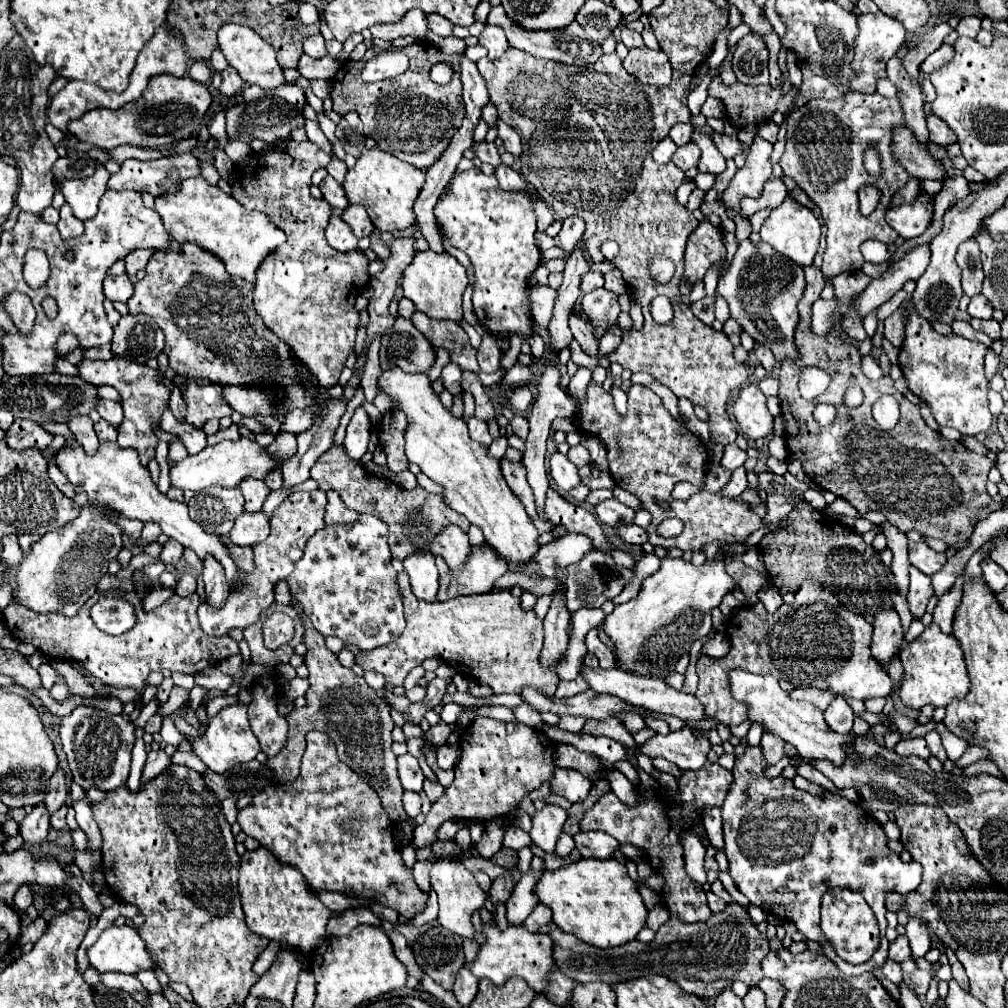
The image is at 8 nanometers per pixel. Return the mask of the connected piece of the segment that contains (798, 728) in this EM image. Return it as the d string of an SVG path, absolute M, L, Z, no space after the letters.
M732 670L730 672L730 692L734 696L734 700L742 702L748 706L748 720L752 724L760 724L766 732L772 732L780 738L784 738L786 742L790 742L800 756L810 758L810 760L828 760L832 764L842 766L848 756L854 752L854 734L838 734L832 732L828 728L828 724L824 722L822 710L818 710L816 706L808 704L808 702L798 702L792 700L790 694L786 694L778 680L772 676L758 676L758 674L750 674L746 670Z

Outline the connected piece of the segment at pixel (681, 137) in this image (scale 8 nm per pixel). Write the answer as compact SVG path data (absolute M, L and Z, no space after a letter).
M676 124L676 126L670 130L670 138L674 140L676 146L684 146L684 144L690 142L692 130L694 130L692 124Z

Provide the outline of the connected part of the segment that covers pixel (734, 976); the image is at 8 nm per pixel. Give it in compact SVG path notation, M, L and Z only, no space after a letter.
M728 902L724 912L710 916L706 922L684 924L682 920L672 920L670 918L668 922L664 922L658 928L656 938L650 944L642 944L642 942L634 940L634 942L628 942L620 948L600 950L600 948L594 948L594 946L578 940L572 934L566 934L560 928L554 928L550 932L550 936L552 936L552 944L554 944L554 956L552 958L556 962L556 970L560 970L564 976L572 978L574 982L582 982L582 984L584 982L606 982L606 984L614 986L614 984L618 984L618 978L620 978L620 982L628 982L628 980L634 980L634 978L640 978L640 976L660 974L660 976L666 976L666 978L674 980L676 984L682 984L682 988L684 988L684 982L686 982L686 992L696 994L704 1000L716 998L722 990L728 990L732 986L732 982L736 982L736 980L740 980L748 986L756 986L756 982L760 982L764 978L760 962L770 950L766 934L762 934L756 928L756 922L750 918L748 908L738 904L738 902Z

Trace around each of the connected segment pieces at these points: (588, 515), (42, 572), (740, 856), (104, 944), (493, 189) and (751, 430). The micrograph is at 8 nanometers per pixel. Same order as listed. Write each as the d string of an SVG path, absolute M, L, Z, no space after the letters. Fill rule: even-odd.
M554 488L548 490L544 512L550 518L550 522L554 522L556 526L564 526L568 532L586 534L592 540L592 544L596 544L596 550L600 550L604 554L610 554L610 546L606 544L608 540L602 532L596 516L582 506L570 504Z
M88 502L76 520L44 534L40 542L32 544L32 552L22 558L18 570L4 576L4 582L10 578L18 580L14 600L40 614L62 612L74 616L80 606L94 596L98 580L108 570L108 562L122 550L122 530L116 518L116 512L110 508ZM106 536L110 536L112 544L106 544Z
M748 745L746 751L742 756L738 756L738 760L734 764L734 770L732 770L734 784L732 784L728 800L724 802L724 808L722 808L724 852L730 862L730 876L732 876L734 884L752 904L760 906L766 914L772 914L778 920L794 922L796 928L806 936L806 940L818 942L822 946L824 954L836 964L836 968L842 974L858 976L858 974L882 968L888 958L888 944L890 944L886 938L886 916L884 916L886 914L886 906L884 906L886 892L900 892L900 894L912 892L920 884L920 876L922 876L920 864L914 860L908 864L902 862L900 856L886 846L886 834L884 834L882 826L870 814L866 818L866 812L862 806L856 806L852 802L848 802L846 798L830 794L830 792L826 792L824 798L816 798L808 792L800 792L798 788L794 788L792 780L786 780L782 776L766 778L764 769L768 765L763 758L761 746ZM834 886L842 886L842 888L862 894L878 918L880 936L882 936L880 948L864 964L852 966L852 964L846 964L844 960L840 960L822 934L820 900L822 900L824 892Z
M108 926L86 954L90 968L98 972L136 974L138 970L156 968L144 940L132 926Z
M472 168L466 172L456 172L452 184L448 186L448 192L442 194L434 208L436 224L448 238L448 242L466 252L470 262L476 270L476 284L472 288L472 302L474 312L478 316L478 322L486 326L494 336L508 338L510 334L530 334L530 300L528 300L528 276L538 268L540 252L534 242L536 232L536 214L532 208L530 198L524 192L506 192L498 186L498 180L494 176L486 176L480 168Z
M748 384L740 390L734 404L734 416L740 424L740 432L752 440L766 438L772 432L772 414L766 406L766 396L758 384Z

